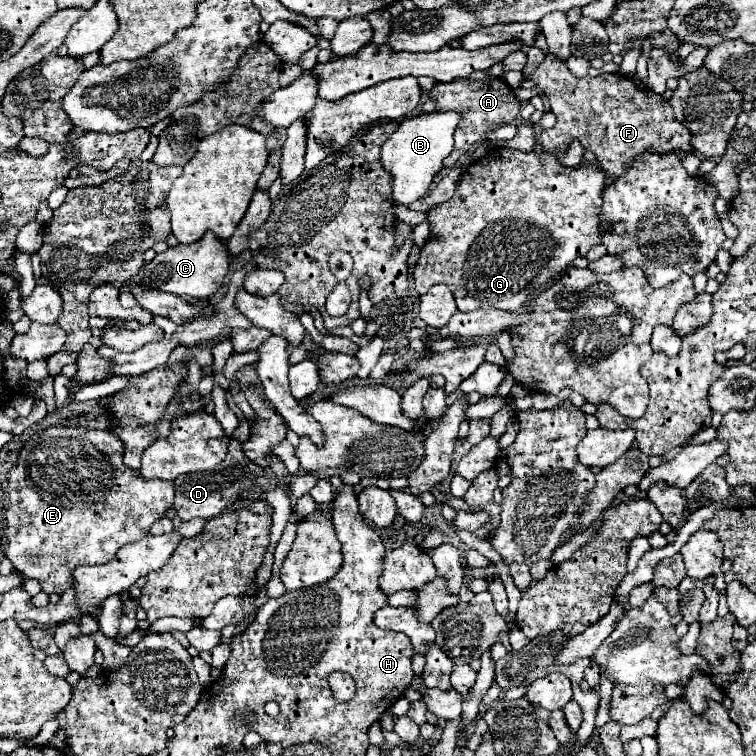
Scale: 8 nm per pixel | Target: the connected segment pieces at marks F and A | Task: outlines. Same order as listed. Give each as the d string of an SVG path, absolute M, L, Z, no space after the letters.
M548 54L534 74L528 76L538 90L546 96L550 110L556 116L556 124L540 134L542 148L552 154L568 150L572 140L578 140L584 150L596 154L598 166L612 178L622 176L630 162L642 152L672 152L682 150L696 154L692 146L690 130L674 118L670 100L648 88L638 86L630 76L624 74L600 74L576 78L570 74L566 64L556 56Z
M488 70L474 72L466 80L452 80L452 82L438 82L428 98L436 104L436 112L458 112L462 116L456 132L454 132L454 150L444 160L444 166L454 166L472 146L486 136L492 128L510 124L518 118L520 112L520 100L514 96L514 90L500 78L488 74Z

